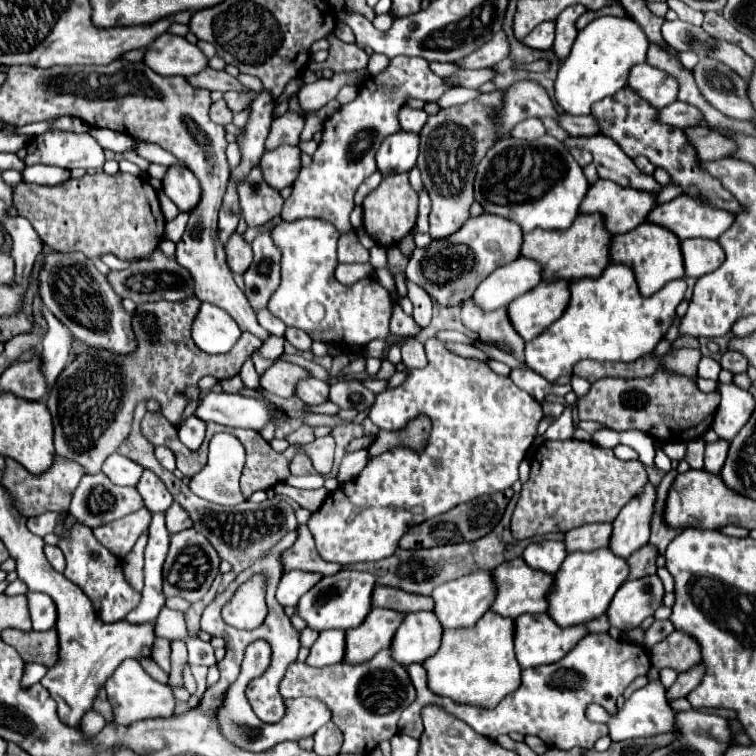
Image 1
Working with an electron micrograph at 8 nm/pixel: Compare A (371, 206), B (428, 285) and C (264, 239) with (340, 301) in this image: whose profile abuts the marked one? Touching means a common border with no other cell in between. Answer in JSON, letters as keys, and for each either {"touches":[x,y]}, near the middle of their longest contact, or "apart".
{"A":"apart","B":"apart","C":{"touches":[279,267]}}

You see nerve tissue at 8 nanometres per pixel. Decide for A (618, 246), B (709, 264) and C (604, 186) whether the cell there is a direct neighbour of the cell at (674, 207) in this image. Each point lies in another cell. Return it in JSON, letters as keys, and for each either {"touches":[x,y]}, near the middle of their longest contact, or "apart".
{"A":{"touches":[664,227]},"B":{"touches":[698,237]},"C":{"touches":[648,212]}}

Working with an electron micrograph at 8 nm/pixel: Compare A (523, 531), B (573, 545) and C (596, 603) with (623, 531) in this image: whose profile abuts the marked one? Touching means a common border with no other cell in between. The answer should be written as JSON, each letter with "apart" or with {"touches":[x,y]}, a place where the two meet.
{"A":{"touches":[629,501]},"B":{"touches":[610,534]},"C":{"touches":[614,553]}}

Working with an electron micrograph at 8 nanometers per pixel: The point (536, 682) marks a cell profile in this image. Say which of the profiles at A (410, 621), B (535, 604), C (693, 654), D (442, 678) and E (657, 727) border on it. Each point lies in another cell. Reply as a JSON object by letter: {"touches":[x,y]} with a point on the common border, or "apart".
{"A":{"touches":[413,663]},"B":"apart","C":{"touches":[648,656]},"D":{"touches":[468,704]},"E":{"touches":[604,709]}}

